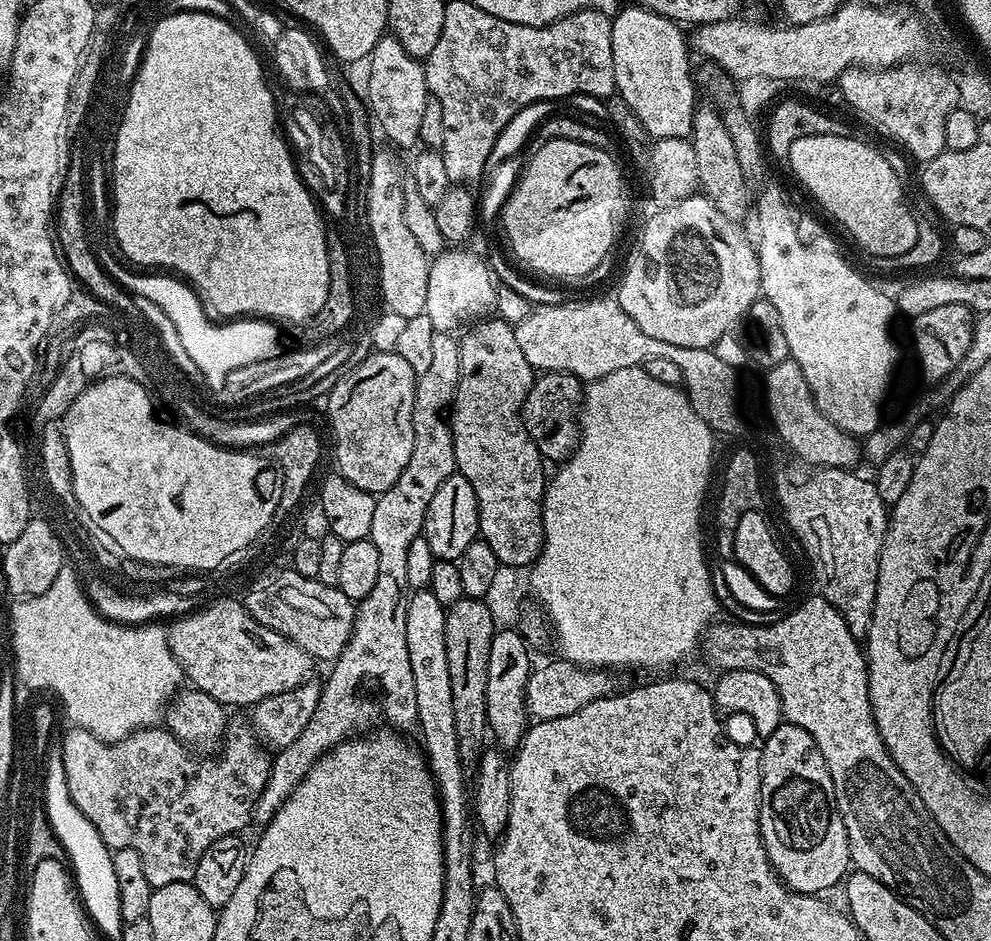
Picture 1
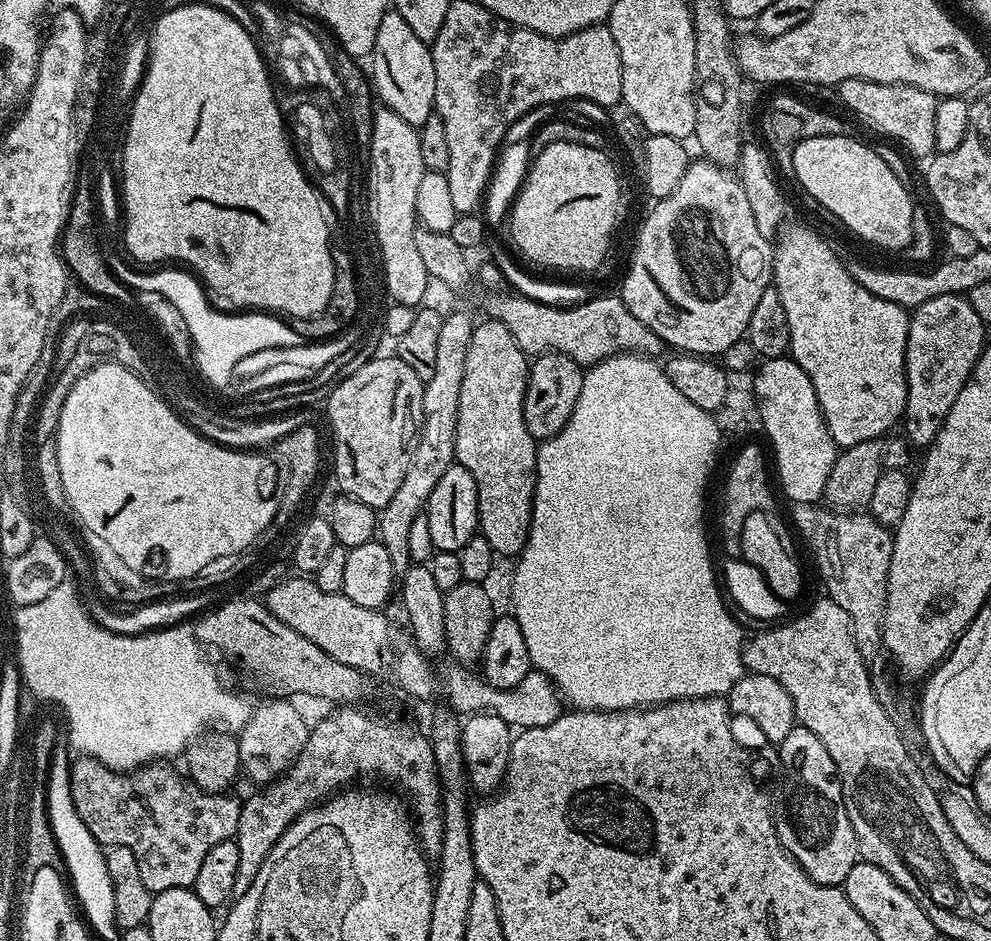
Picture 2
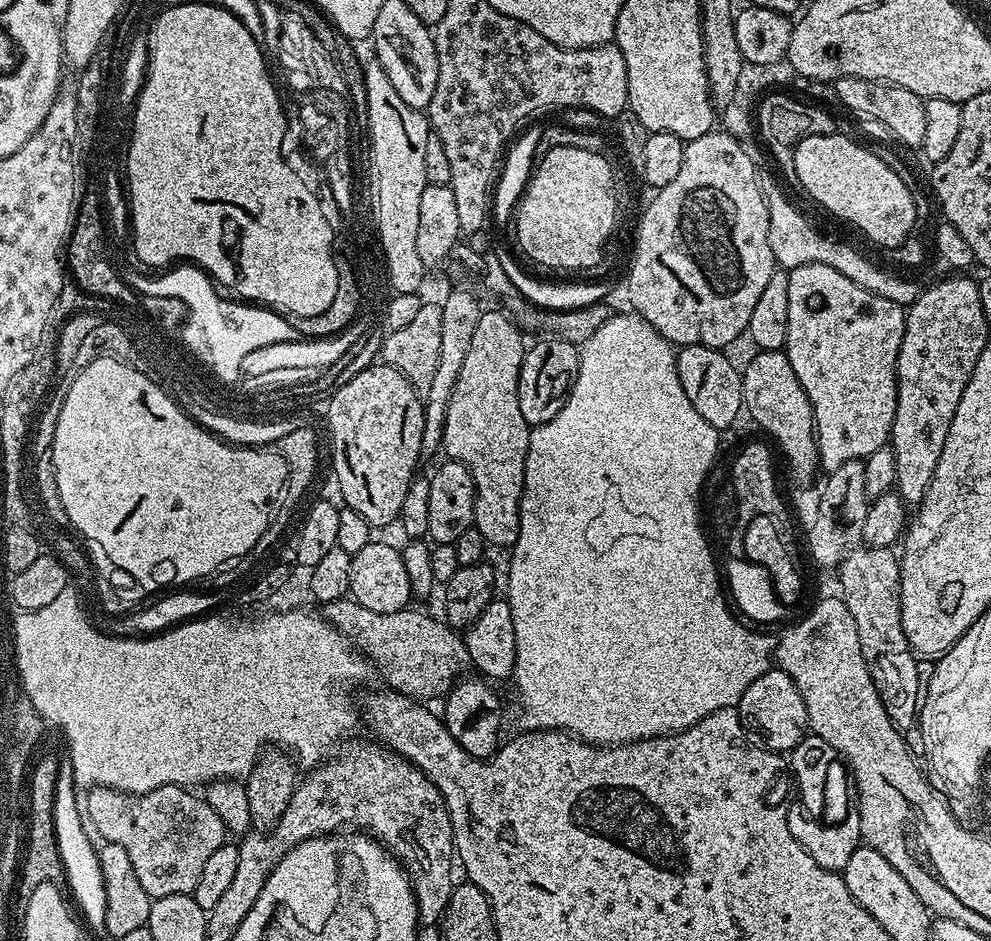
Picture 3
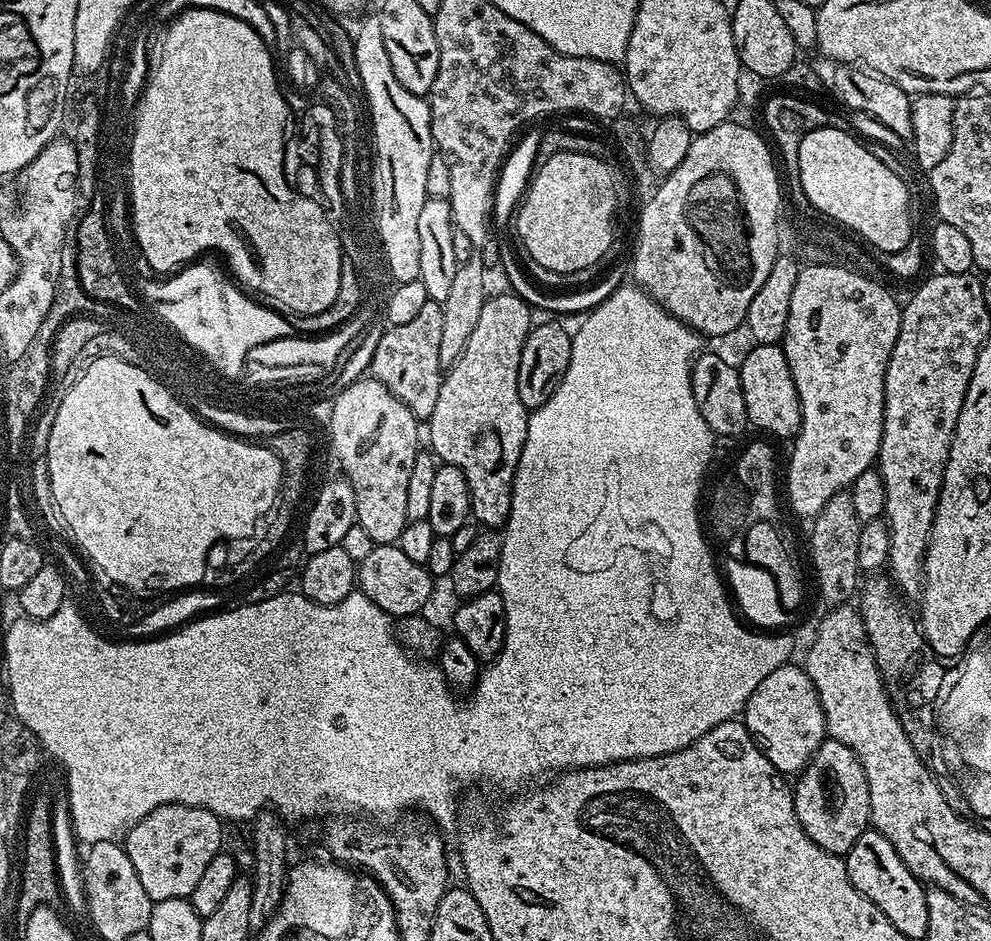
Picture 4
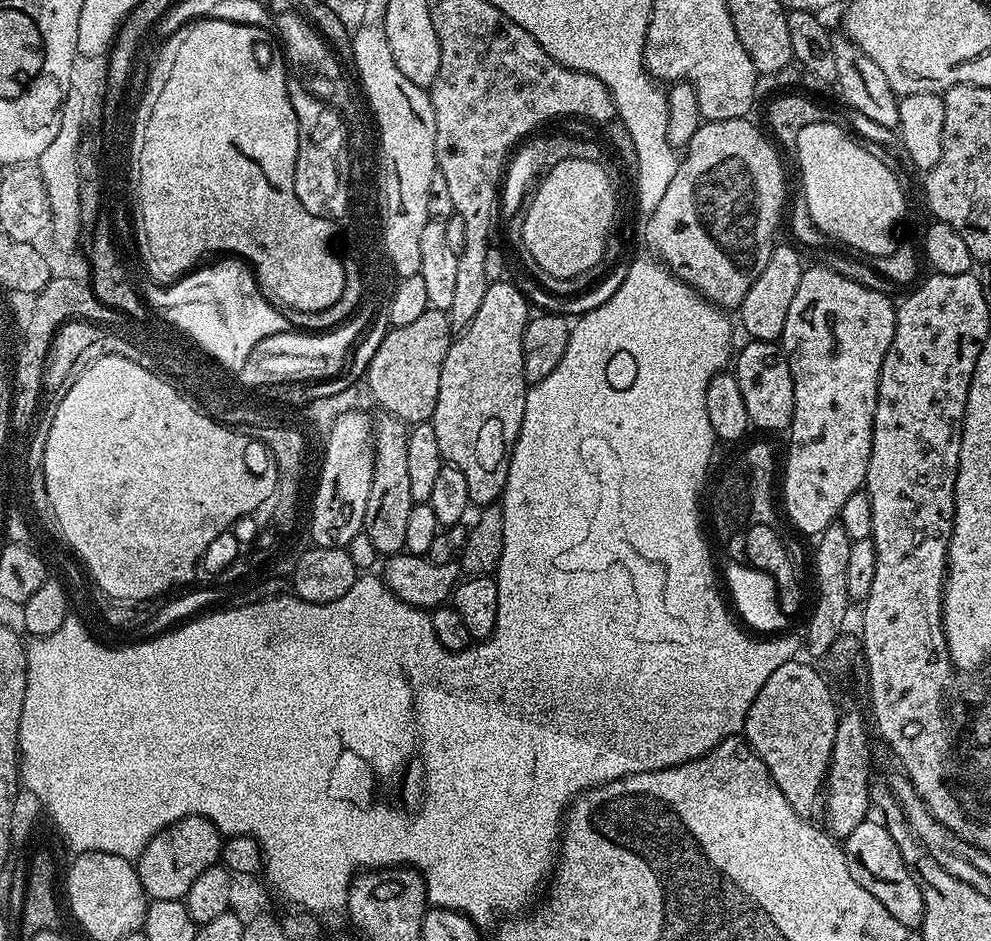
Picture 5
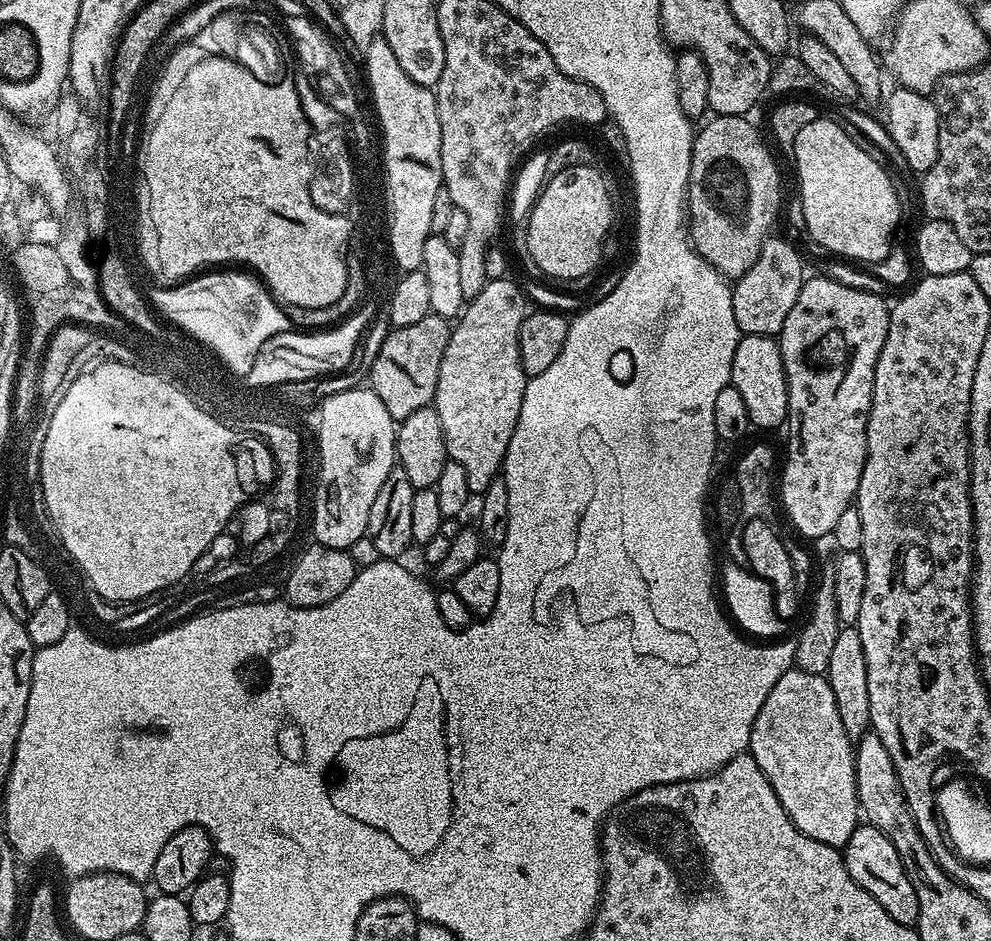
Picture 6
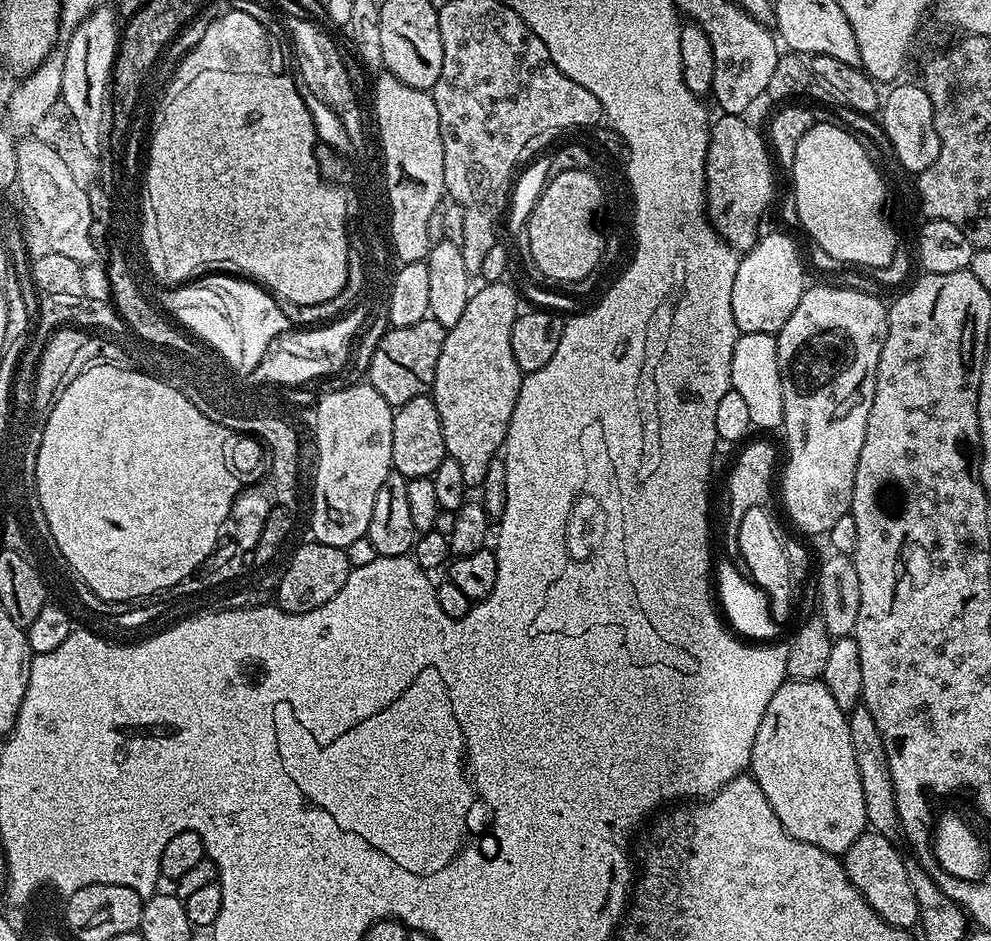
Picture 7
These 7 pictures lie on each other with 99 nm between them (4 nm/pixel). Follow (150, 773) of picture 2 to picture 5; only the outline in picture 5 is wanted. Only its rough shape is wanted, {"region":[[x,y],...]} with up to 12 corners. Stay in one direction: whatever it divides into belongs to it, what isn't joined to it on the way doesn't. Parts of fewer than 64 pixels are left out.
{"region":[[187,816],[135,861],[152,900],[183,900],[221,859],[212,820]]}

